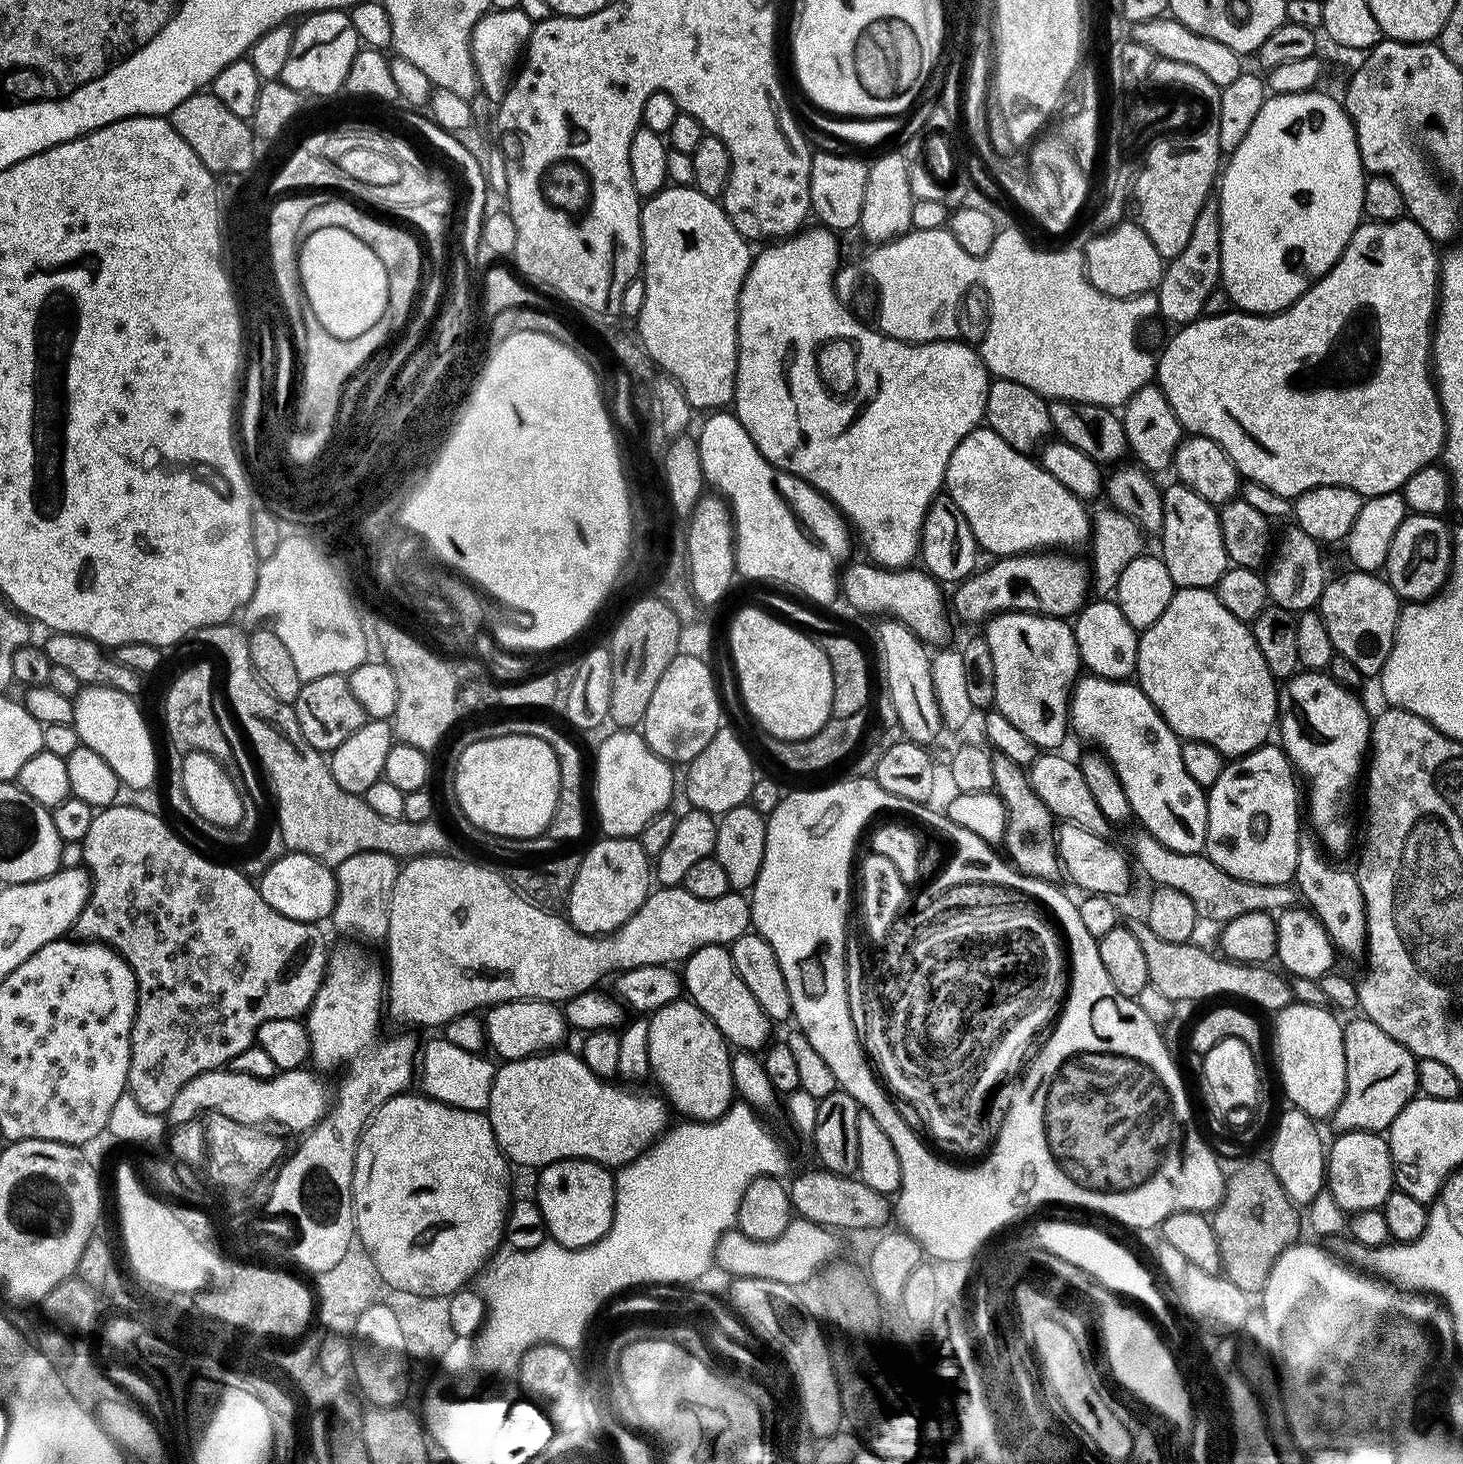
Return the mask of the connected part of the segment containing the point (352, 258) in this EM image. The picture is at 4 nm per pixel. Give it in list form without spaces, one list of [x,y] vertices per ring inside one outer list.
[[[318,230],[318,234],[307,237],[298,252],[299,281],[303,295],[307,298],[312,312],[316,315],[316,324],[325,328],[334,338],[356,340],[358,334],[366,334],[386,314],[390,298],[390,278],[388,268],[382,266],[382,258],[366,246],[354,234],[346,234],[346,230]]]

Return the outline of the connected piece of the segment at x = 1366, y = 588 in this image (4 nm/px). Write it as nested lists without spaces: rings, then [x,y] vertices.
[[[1351,573],[1325,585],[1318,612],[1322,615],[1335,651],[1350,661],[1362,675],[1379,677],[1393,650],[1402,602],[1387,579],[1373,573]]]

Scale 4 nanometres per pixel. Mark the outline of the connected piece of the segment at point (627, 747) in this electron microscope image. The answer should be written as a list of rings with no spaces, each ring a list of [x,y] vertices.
[[[616,730],[613,736],[604,740],[600,753],[596,756],[596,800],[594,796],[594,812],[600,815],[600,828],[605,837],[614,840],[639,838],[659,816],[665,815],[676,796],[676,776],[673,765],[652,752],[652,748],[644,741],[643,735],[636,730]]]

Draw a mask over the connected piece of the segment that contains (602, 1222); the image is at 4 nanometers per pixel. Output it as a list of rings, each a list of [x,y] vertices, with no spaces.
[[[563,1160],[551,1164],[539,1173],[540,1185],[536,1188],[534,1199],[539,1204],[544,1215],[544,1225],[548,1227],[548,1235],[562,1247],[586,1248],[592,1247],[611,1230],[615,1218],[616,1181],[613,1173],[602,1164],[589,1160]]]

